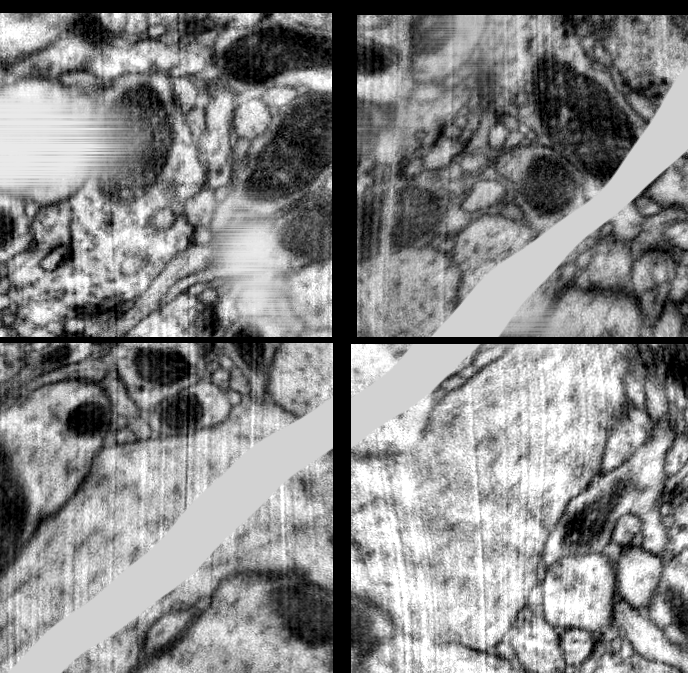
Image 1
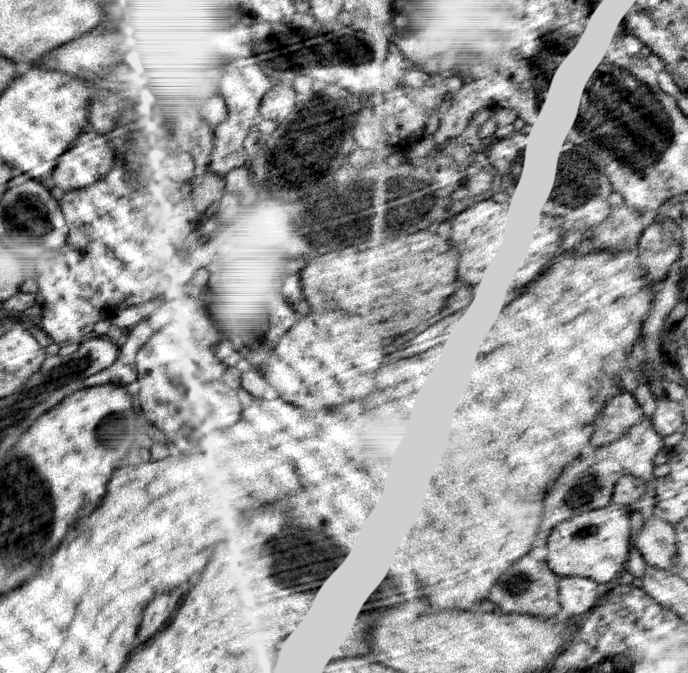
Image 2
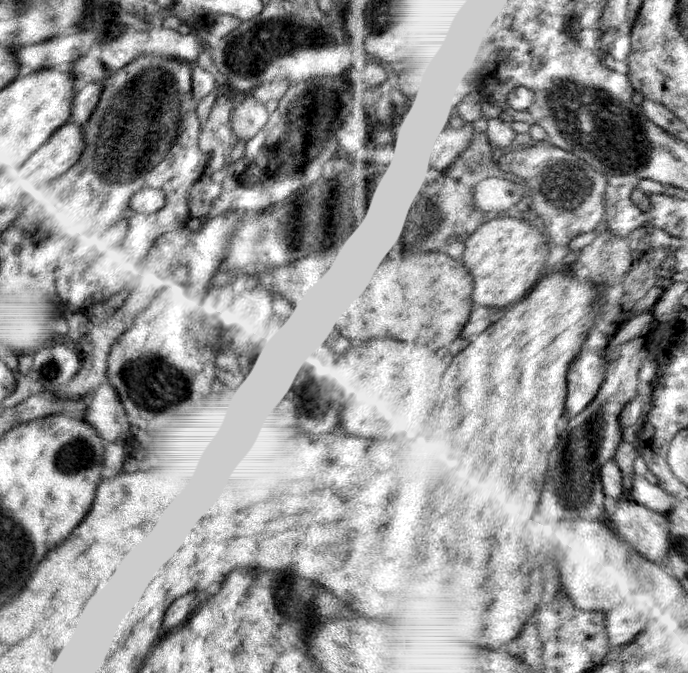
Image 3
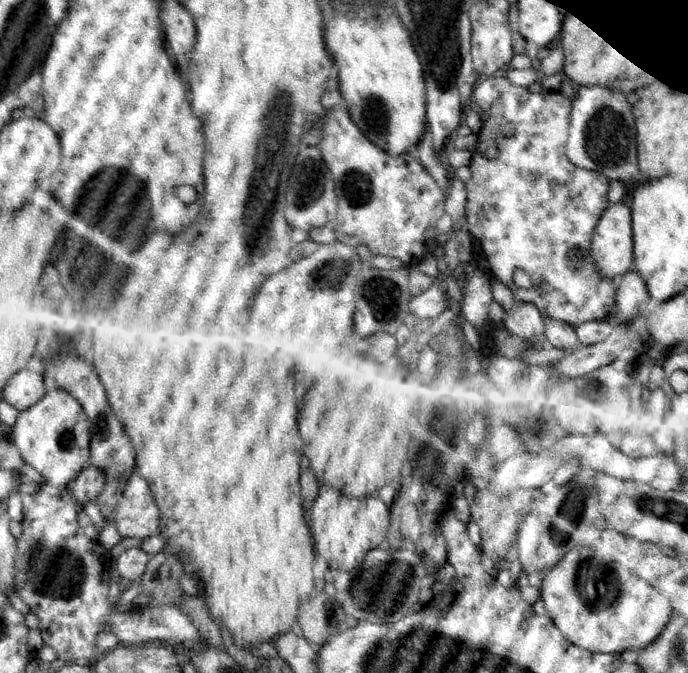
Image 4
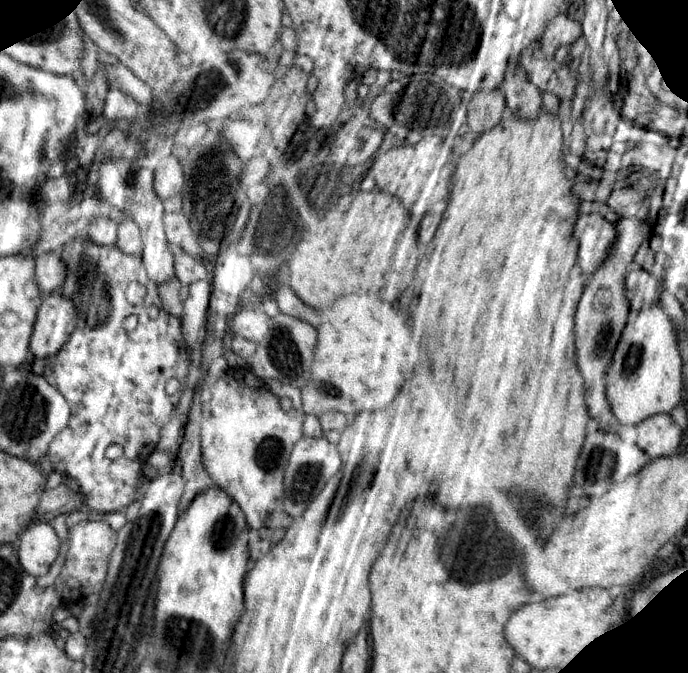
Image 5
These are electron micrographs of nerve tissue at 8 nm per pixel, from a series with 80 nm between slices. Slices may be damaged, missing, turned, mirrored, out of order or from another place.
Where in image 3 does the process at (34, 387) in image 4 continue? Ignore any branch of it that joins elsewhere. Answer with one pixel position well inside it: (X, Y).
(627, 623)

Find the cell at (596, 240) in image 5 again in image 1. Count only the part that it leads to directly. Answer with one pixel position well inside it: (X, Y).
(634, 430)

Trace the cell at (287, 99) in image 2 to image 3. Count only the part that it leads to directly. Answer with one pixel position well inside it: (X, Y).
(248, 118)

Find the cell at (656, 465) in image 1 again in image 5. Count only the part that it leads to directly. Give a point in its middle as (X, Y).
(604, 312)

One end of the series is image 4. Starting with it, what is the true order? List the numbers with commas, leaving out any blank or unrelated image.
4, 5, 2, 1, 3

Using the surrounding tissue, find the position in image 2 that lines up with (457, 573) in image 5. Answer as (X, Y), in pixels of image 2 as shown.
(287, 572)

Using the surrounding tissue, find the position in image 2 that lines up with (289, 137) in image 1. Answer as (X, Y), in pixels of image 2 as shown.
(306, 128)

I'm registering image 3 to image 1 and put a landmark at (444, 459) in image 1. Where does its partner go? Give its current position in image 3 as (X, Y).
(445, 423)

